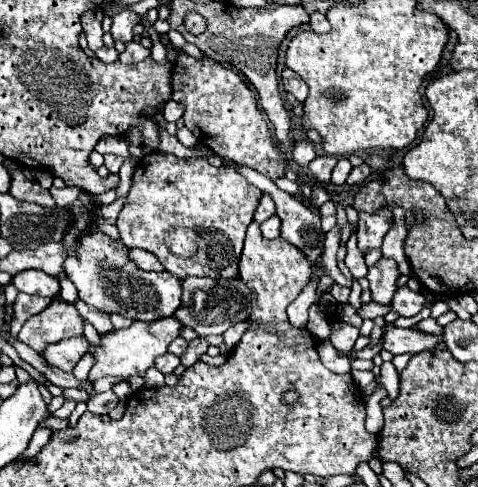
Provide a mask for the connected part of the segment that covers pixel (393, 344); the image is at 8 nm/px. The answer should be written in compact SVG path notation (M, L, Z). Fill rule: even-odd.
M388 325L386 327L386 337L382 349L390 351L392 355L402 355L402 353L420 353L420 351L432 351L442 343L442 335L430 335L418 329L398 329Z

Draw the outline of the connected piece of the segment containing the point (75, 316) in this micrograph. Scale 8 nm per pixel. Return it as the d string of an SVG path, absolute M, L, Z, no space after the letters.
M54 299L42 313L32 315L20 329L20 341L44 355L46 345L58 343L64 337L84 333L84 319L78 309L62 299Z

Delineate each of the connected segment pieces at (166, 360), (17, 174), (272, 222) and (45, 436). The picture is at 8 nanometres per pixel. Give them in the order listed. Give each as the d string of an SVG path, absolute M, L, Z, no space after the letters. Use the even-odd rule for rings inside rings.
M166 353L166 355L162 355L162 357L156 359L156 365L154 365L154 367L156 367L160 373L168 375L168 373L172 373L178 365L180 365L180 357L176 357L176 355L172 355L172 353Z
M14 167L10 169L10 177L12 177L12 183L10 183L10 195L20 199L20 201L28 201L28 203L38 203L38 205L44 205L44 207L52 207L56 205L50 191L44 191L36 181L32 183L20 167Z
M272 215L264 223L260 223L260 231L266 239L276 239L280 235L280 219L276 215Z
M38 429L38 431L34 431L34 439L30 439L30 445L26 447L24 455L18 457L18 461L30 461L48 443L50 437L52 437L50 429Z

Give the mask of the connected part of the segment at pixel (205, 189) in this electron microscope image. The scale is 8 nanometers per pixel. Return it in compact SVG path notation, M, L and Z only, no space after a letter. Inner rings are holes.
M154 151L136 163L132 187L128 199L116 219L120 239L126 247L146 249L154 253L164 269L178 279L188 275L212 277L212 279L232 279L238 275L238 259L242 253L242 243L248 225L252 223L254 209L258 207L262 191L234 171L232 167L212 167L206 159L178 159L172 153ZM180 251L194 253L192 257L178 257Z

